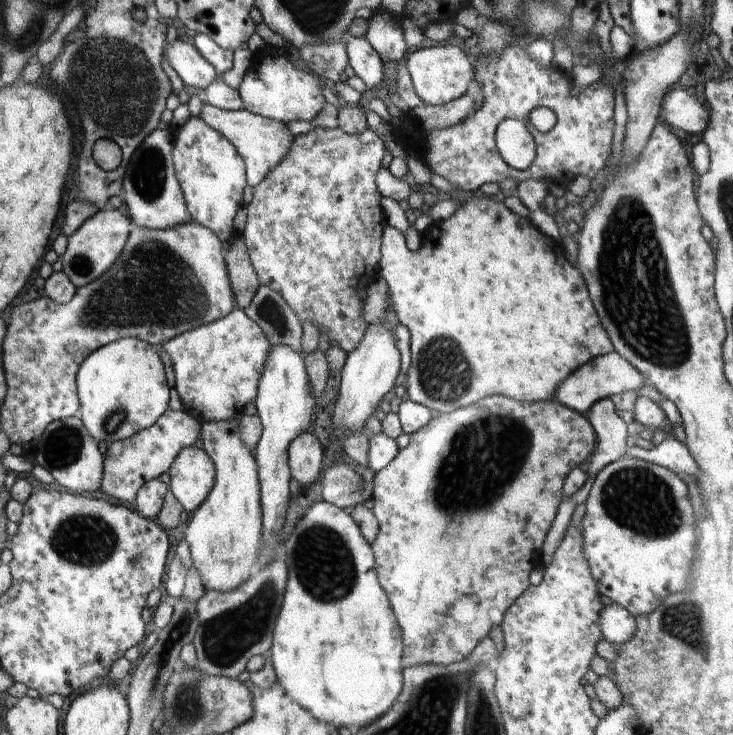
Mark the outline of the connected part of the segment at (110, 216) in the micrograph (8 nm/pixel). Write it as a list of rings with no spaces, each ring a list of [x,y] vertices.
[[[123,209],[97,210],[88,220],[68,237],[66,251],[60,256],[63,271],[76,285],[76,288],[86,286],[93,280],[100,278],[121,256],[122,248],[130,236],[133,226]]]

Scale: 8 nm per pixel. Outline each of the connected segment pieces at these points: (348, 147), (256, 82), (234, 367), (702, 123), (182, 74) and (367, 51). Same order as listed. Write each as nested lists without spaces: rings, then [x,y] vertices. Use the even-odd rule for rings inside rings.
[[[339,126],[336,128],[316,127],[308,134],[302,136],[294,136],[294,144],[290,146],[290,152],[286,156],[286,160],[282,160],[266,178],[262,178],[262,182],[253,188],[253,199],[247,204],[246,226],[243,228],[241,238],[248,250],[250,262],[254,267],[254,272],[260,280],[260,284],[264,287],[272,288],[274,292],[278,292],[284,297],[286,304],[296,312],[298,320],[301,324],[316,324],[318,332],[327,334],[327,339],[332,344],[338,344],[338,348],[342,348],[342,352],[346,352],[346,356],[350,352],[354,352],[354,348],[358,348],[362,336],[366,336],[366,328],[368,323],[362,318],[363,307],[368,297],[368,280],[366,280],[367,272],[379,272],[381,264],[381,238],[385,227],[385,217],[382,212],[380,192],[376,188],[376,175],[382,166],[382,158],[387,154],[385,142],[381,136],[372,131],[370,127],[362,130],[360,134],[346,134]]]
[[[261,49],[251,56],[248,72],[238,86],[243,109],[281,123],[311,122],[326,106],[326,99],[322,96],[322,88],[326,86],[326,82],[323,76],[314,71],[306,72],[281,53],[283,52]]]
[[[239,308],[220,320],[183,332],[159,347],[171,358],[175,388],[183,409],[199,423],[240,417],[244,406],[256,400],[258,382],[270,354],[270,343],[260,326]]]
[[[684,89],[668,90],[660,108],[660,119],[668,126],[679,128],[688,135],[700,137],[710,120],[706,104],[702,104],[698,96]]]
[[[177,37],[167,43],[162,54],[186,86],[206,87],[218,76],[187,38]]]
[[[346,37],[346,49],[348,64],[352,66],[356,76],[366,84],[368,91],[378,88],[378,84],[384,80],[383,62],[367,37]]]

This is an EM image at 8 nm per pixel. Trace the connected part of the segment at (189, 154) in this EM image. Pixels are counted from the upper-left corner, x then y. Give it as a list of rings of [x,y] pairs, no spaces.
[[[199,116],[180,126],[174,140],[173,165],[186,210],[191,219],[214,232],[227,250],[236,238],[234,217],[244,205],[242,195],[248,184],[244,160],[221,132],[216,132]]]

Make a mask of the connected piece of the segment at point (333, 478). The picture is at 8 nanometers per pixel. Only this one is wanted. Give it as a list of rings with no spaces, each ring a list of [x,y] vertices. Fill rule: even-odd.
[[[346,463],[330,464],[322,472],[322,499],[338,508],[350,508],[362,502],[362,476]]]

